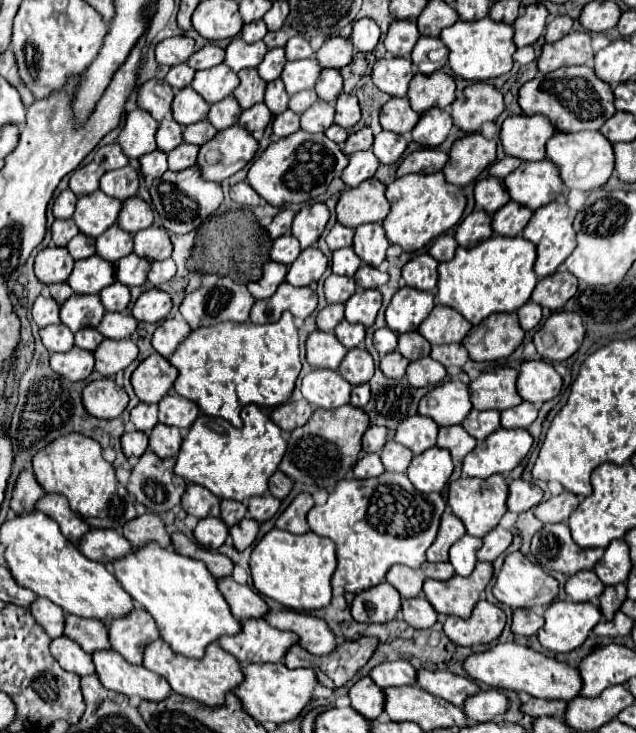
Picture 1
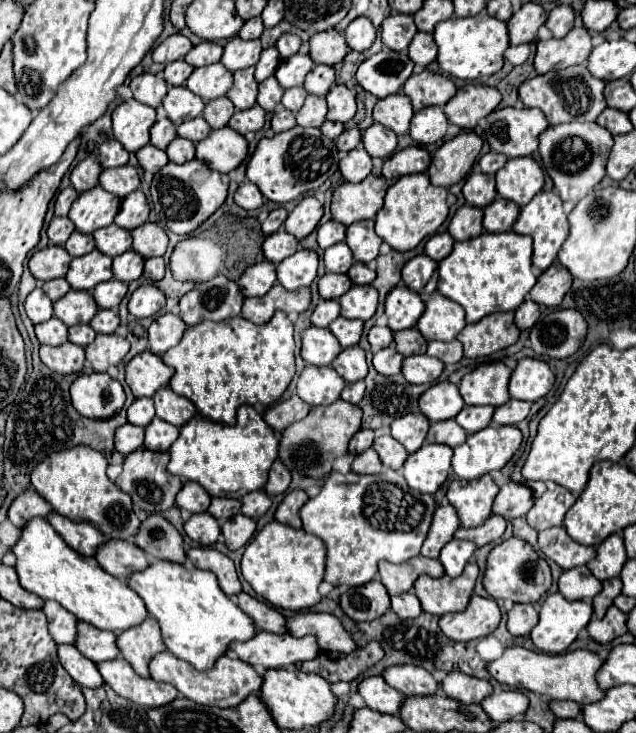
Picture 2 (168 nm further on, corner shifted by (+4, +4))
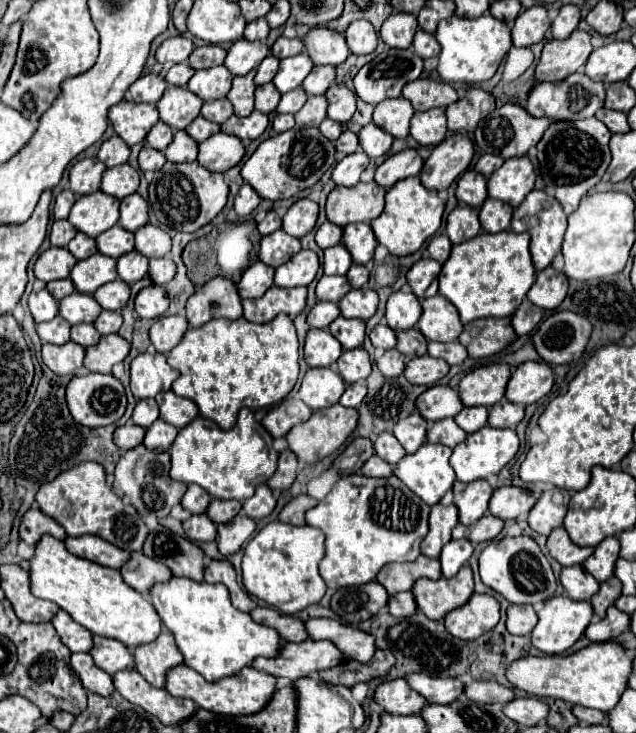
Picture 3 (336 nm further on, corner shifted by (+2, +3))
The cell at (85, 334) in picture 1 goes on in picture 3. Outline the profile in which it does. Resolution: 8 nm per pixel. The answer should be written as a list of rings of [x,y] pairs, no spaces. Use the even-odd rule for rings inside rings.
[[[85,323],[85,325],[73,325],[71,327],[71,339],[75,343],[83,345],[83,347],[91,347],[91,345],[95,345],[101,339],[101,335],[95,331],[93,325]]]

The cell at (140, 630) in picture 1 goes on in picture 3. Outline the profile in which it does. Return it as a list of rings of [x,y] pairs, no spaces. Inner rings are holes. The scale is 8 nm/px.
[[[165,627],[153,643],[145,643],[141,647],[135,647],[133,657],[135,657],[135,669],[153,687],[163,687],[167,669],[183,663],[183,655],[177,651],[173,635]]]

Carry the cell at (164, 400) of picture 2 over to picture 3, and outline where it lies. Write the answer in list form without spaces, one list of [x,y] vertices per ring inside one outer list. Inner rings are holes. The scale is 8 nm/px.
[[[173,391],[157,393],[155,401],[159,405],[159,419],[163,419],[165,423],[177,429],[183,429],[187,423],[191,423],[199,415],[199,407],[195,407],[193,401],[179,397]]]

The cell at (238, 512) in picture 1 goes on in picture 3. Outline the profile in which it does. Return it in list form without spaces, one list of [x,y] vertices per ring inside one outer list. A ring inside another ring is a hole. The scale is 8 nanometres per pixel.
[[[213,499],[213,501],[209,503],[207,517],[209,517],[213,523],[227,523],[227,521],[233,519],[239,511],[241,511],[241,503],[239,503],[239,501]]]

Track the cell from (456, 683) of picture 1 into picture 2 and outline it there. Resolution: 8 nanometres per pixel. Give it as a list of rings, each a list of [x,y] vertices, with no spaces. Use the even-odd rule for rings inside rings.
[[[449,672],[441,682],[441,690],[463,704],[479,704],[493,692],[493,686],[487,680],[467,676],[463,672]]]

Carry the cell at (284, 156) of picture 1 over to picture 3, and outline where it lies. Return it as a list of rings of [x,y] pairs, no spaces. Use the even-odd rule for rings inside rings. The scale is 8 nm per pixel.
[[[293,127],[285,133],[265,139],[257,151],[241,167],[245,183],[249,183],[263,199],[289,199],[295,193],[313,187],[327,169],[335,163],[333,143],[321,135],[319,129]]]

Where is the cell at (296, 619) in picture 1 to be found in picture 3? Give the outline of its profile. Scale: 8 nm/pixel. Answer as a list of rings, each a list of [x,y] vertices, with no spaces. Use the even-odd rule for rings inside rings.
[[[309,619],[305,623],[311,639],[327,639],[337,649],[343,651],[343,657],[367,663],[375,653],[375,641],[371,635],[355,629],[351,625],[339,623],[335,619]]]

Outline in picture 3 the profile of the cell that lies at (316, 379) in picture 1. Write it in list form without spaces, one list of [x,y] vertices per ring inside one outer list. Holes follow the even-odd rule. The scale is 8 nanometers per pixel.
[[[317,367],[305,373],[301,381],[299,397],[311,409],[323,409],[323,407],[339,403],[343,391],[345,391],[345,381],[341,379],[337,371],[327,367]]]

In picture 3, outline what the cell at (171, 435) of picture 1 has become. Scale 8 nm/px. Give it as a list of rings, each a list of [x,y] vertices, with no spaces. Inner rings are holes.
[[[157,419],[157,423],[153,423],[147,429],[143,445],[149,447],[151,451],[167,451],[171,447],[171,443],[175,441],[175,435],[177,435],[177,429],[173,425]]]

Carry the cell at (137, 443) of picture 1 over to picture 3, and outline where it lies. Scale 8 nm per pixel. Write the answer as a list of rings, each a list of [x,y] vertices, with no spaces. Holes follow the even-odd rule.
[[[133,423],[117,427],[113,433],[113,441],[117,443],[117,447],[121,451],[129,451],[129,449],[141,445],[143,437],[145,437],[145,429],[141,429],[139,425],[133,425]]]

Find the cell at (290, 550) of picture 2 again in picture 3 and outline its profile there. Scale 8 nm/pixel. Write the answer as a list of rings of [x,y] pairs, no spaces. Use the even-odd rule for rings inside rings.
[[[281,521],[265,525],[245,547],[243,587],[247,593],[265,601],[273,609],[295,615],[313,603],[319,603],[327,591],[319,575],[319,559],[325,557],[325,535],[311,525],[295,527]]]

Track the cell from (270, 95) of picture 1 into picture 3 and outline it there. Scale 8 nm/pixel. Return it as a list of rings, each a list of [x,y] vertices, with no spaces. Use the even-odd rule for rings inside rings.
[[[273,83],[257,87],[257,91],[255,91],[255,109],[261,111],[261,113],[273,113],[277,103],[279,103],[279,97],[281,97],[281,93],[277,91],[277,87]]]

